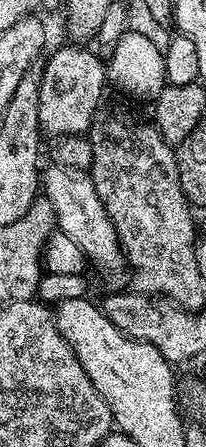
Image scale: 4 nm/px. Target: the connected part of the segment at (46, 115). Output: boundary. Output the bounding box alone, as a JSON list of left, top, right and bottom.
[38,44,106,135]

